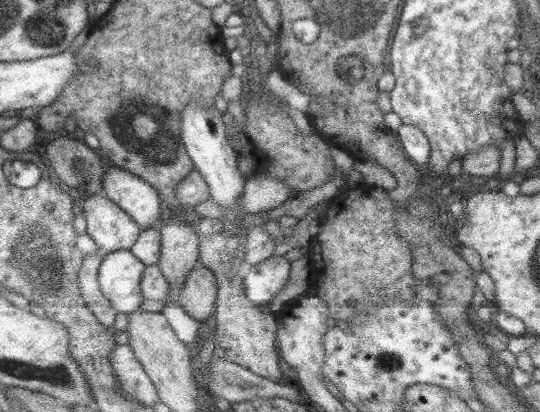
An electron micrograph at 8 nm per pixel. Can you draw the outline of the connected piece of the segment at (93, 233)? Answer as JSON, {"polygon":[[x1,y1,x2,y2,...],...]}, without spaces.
{"polygon":[[86,194,77,199,86,218,86,233,108,252,128,250,134,247,143,231,119,204,102,194]]}

